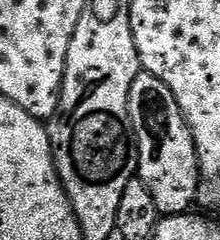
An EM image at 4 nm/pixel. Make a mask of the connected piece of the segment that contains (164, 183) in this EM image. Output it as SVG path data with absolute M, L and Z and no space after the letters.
M141 72L131 83L129 96L129 114L133 124L133 134L137 136L137 172L139 179L151 191L155 198L155 207L162 215L176 215L184 213L197 200L197 183L201 179L201 167L197 163L197 148L189 130L189 124L181 113L175 95L155 75Z

